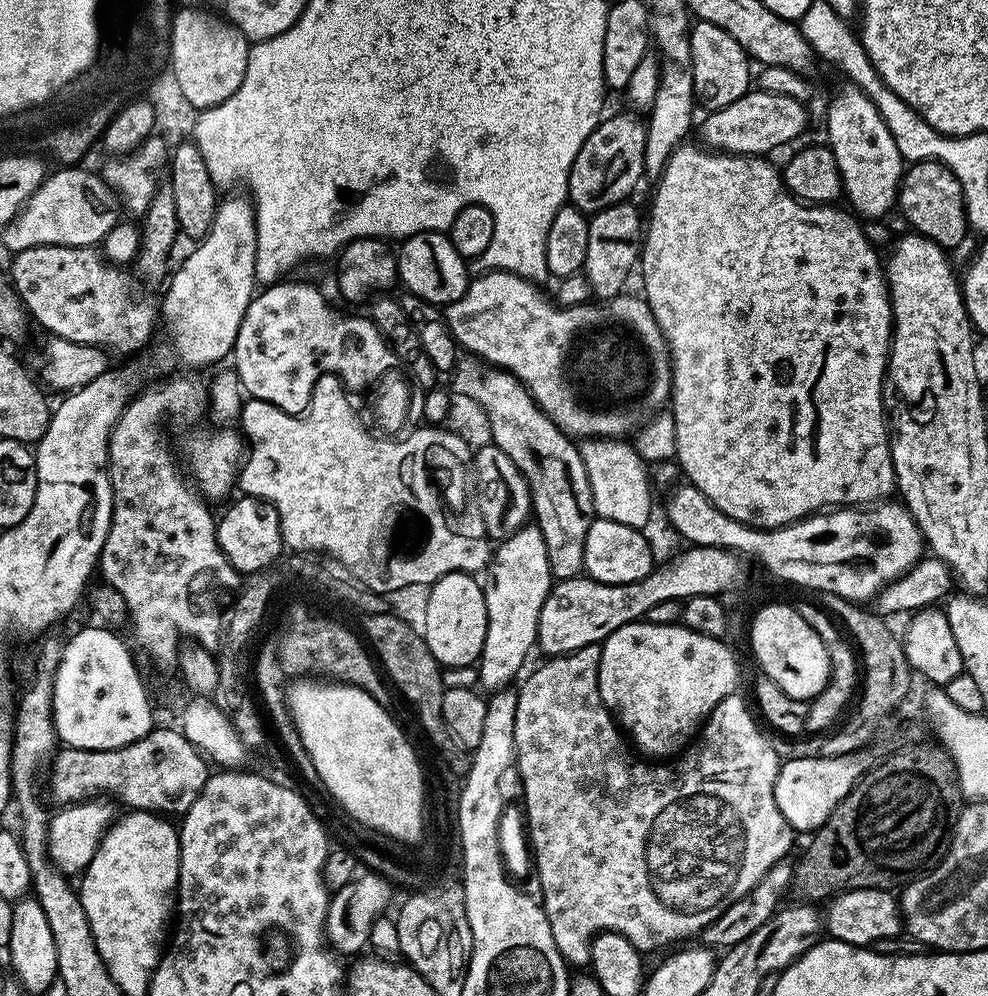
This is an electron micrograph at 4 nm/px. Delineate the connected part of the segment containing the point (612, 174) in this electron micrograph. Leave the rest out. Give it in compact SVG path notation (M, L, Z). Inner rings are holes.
M639 115L612 116L601 119L595 130L582 142L578 158L568 179L567 203L580 212L591 214L606 210L606 206L621 204L636 188L644 176L644 151L646 150L646 124Z

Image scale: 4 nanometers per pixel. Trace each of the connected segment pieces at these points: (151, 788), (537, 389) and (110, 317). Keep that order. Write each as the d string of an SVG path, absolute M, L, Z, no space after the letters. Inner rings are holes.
M153 727L146 738L135 740L124 747L112 751L82 751L80 748L63 747L53 757L50 765L50 796L58 806L83 803L106 794L118 794L133 811L149 811L165 818L180 818L194 806L194 798L202 794L210 775L210 764L199 748L189 742L183 731L172 728Z
M490 271L485 272L483 275L477 275L475 279L469 283L468 289L462 294L462 298L458 298L454 303L447 305L447 328L451 332L457 345L459 345L465 353L483 360L484 363L492 365L493 368L499 368L517 376L528 388L529 394L536 400L536 405L538 405L541 410L556 423L556 427L563 430L567 436L573 438L620 440L621 438L628 438L628 435L631 437L633 434L640 432L640 430L669 403L672 395L672 358L668 354L668 343L664 341L662 330L658 326L658 322L654 318L654 314L650 310L647 300L641 298L639 295L636 295L636 297L628 296L629 294L621 294L609 300L587 302L578 305L570 305L568 307L558 306L558 308L555 308L555 306L536 288L539 287L537 287L533 281L524 280L521 276L516 276L512 272Z
M34 246L30 250L15 253L11 259L10 280L14 291L29 317L35 323L37 320L48 334L74 343L93 344L94 347L111 350L113 353L136 354L149 347L153 339L152 331L155 328L157 331L158 328L157 305L152 305L146 297L139 296L132 285L133 277L128 277L124 273L127 271L121 270L117 265L108 263L95 247Z

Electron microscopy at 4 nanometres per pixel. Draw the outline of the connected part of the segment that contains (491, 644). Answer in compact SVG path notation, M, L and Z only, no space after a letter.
M525 526L495 545L490 556L490 563L486 569L488 584L483 585L486 598L486 642L482 646L482 654L478 661L478 684L485 693L503 692L516 675L521 675L520 667L528 660L532 648L537 647L538 618L542 614L542 606L550 594L554 583L550 570L550 558L546 558L546 542L542 538L540 529L535 526Z

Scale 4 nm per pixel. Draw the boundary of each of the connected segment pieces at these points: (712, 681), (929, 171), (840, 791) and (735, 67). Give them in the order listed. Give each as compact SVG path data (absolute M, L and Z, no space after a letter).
M647 622L627 624L604 639L600 645L598 670L600 697L626 733L627 739L633 745L636 743L645 752L641 752L645 757L675 757L697 735L714 706L737 691L736 679L740 676L740 668L736 665L735 654L724 643L721 637L695 632L680 622L670 625Z
M936 160L915 161L905 169L897 192L897 209L917 235L934 241L945 250L957 249L967 237L961 184L948 167Z
M867 751L848 752L845 756L822 756L813 754L813 756L796 756L793 760L785 759L778 770L778 778L774 782L774 802L778 802L778 810L782 810L782 818L792 827L793 833L811 834L817 828L823 826L826 818L834 814L838 802L850 794L850 790L855 784L860 783L864 773L869 771Z
M696 20L691 25L688 37L692 55L692 91L699 107L701 104L704 110L725 108L730 106L730 102L738 102L738 98L742 98L749 92L751 84L748 83L751 80L753 83L754 80L754 68L750 63L750 57L747 52L742 50L742 46L738 46L738 42L734 42L734 38L730 38L730 34L726 34L726 30L722 30L722 26L714 26L705 20Z

